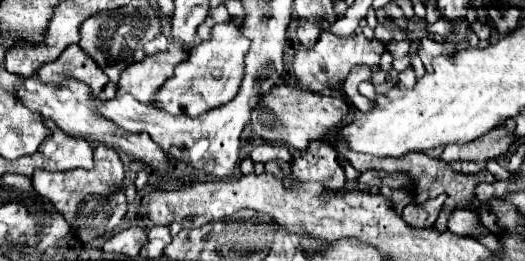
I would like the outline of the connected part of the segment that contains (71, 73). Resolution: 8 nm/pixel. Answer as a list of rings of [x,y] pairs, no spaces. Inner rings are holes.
[[[71,44],[69,48],[65,48],[65,52],[55,62],[43,64],[37,74],[45,76],[49,84],[61,84],[61,80],[65,78],[77,78],[91,88],[93,96],[99,96],[109,82],[107,74],[97,66],[91,56],[87,56],[79,48],[79,44]]]

